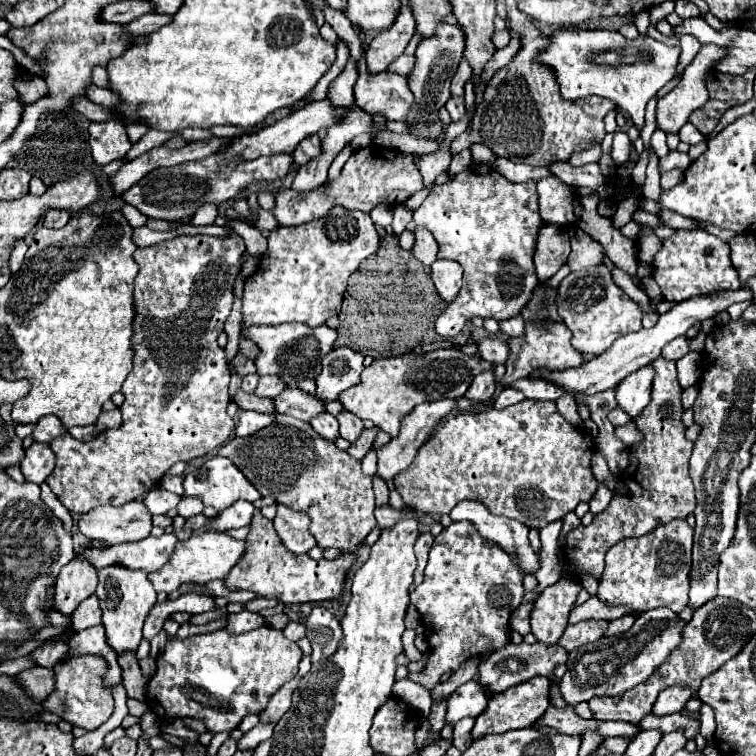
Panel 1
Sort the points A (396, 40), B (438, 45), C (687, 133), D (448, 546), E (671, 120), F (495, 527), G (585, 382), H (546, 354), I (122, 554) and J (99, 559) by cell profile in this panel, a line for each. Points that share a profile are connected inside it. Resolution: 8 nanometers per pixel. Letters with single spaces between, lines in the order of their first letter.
A
B
C
D
E
F
G
H
I J

